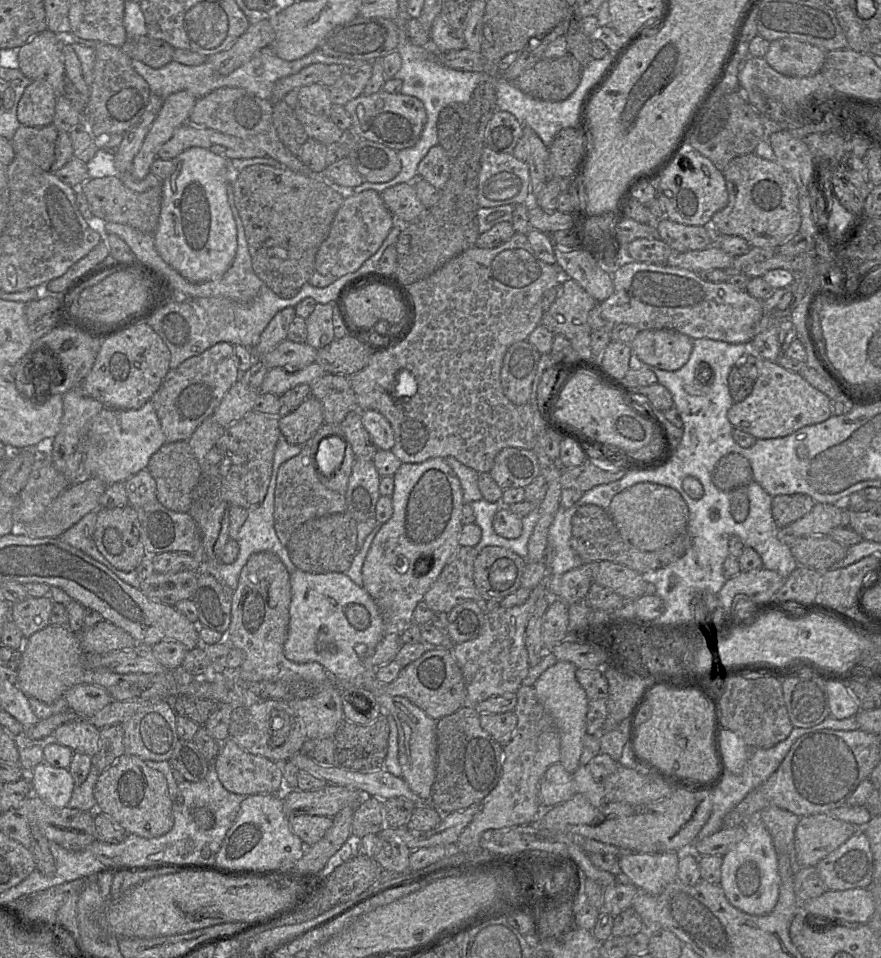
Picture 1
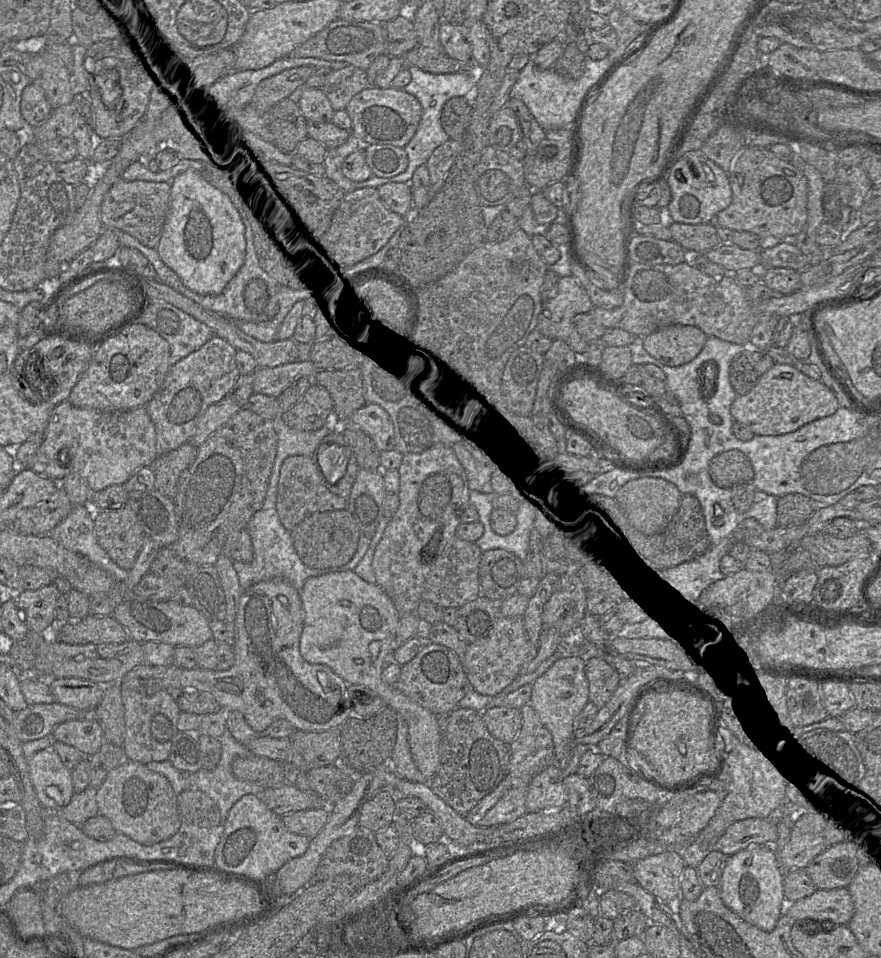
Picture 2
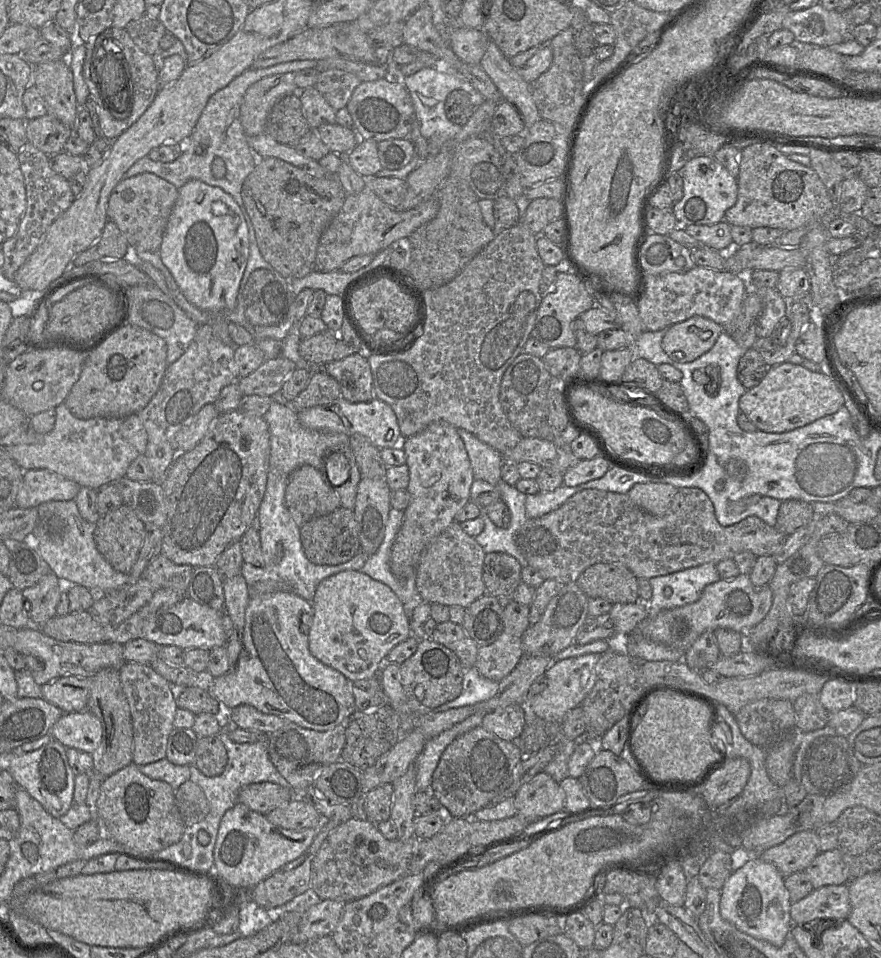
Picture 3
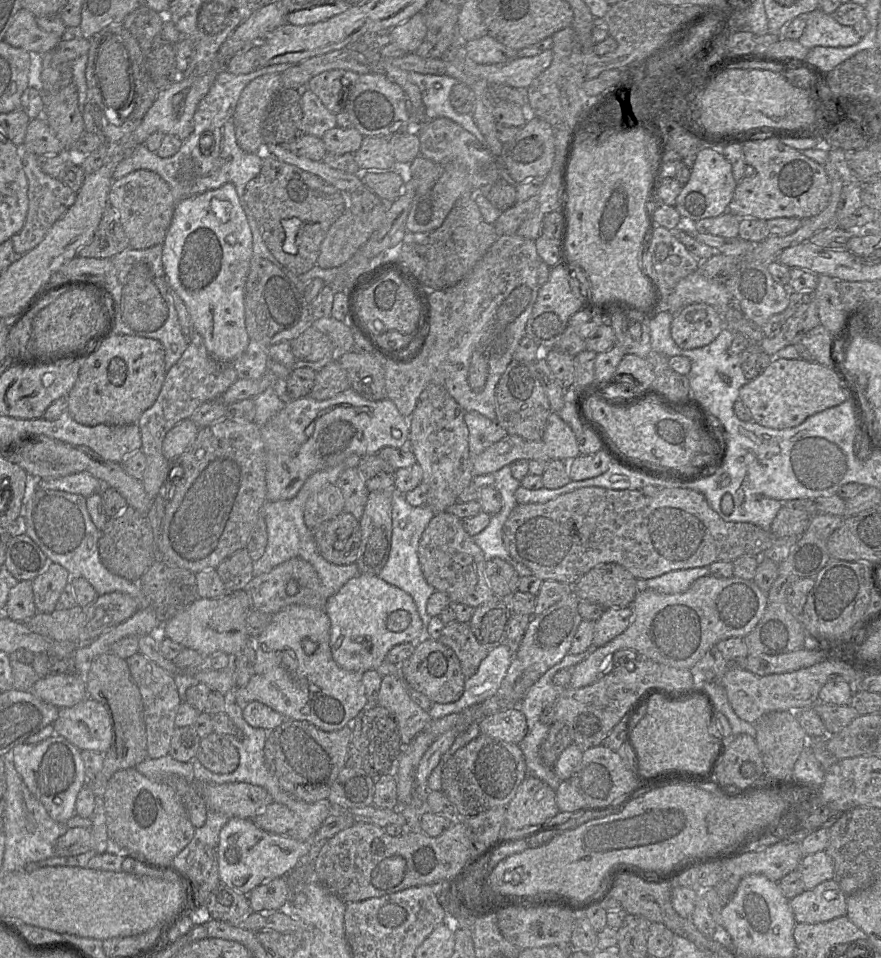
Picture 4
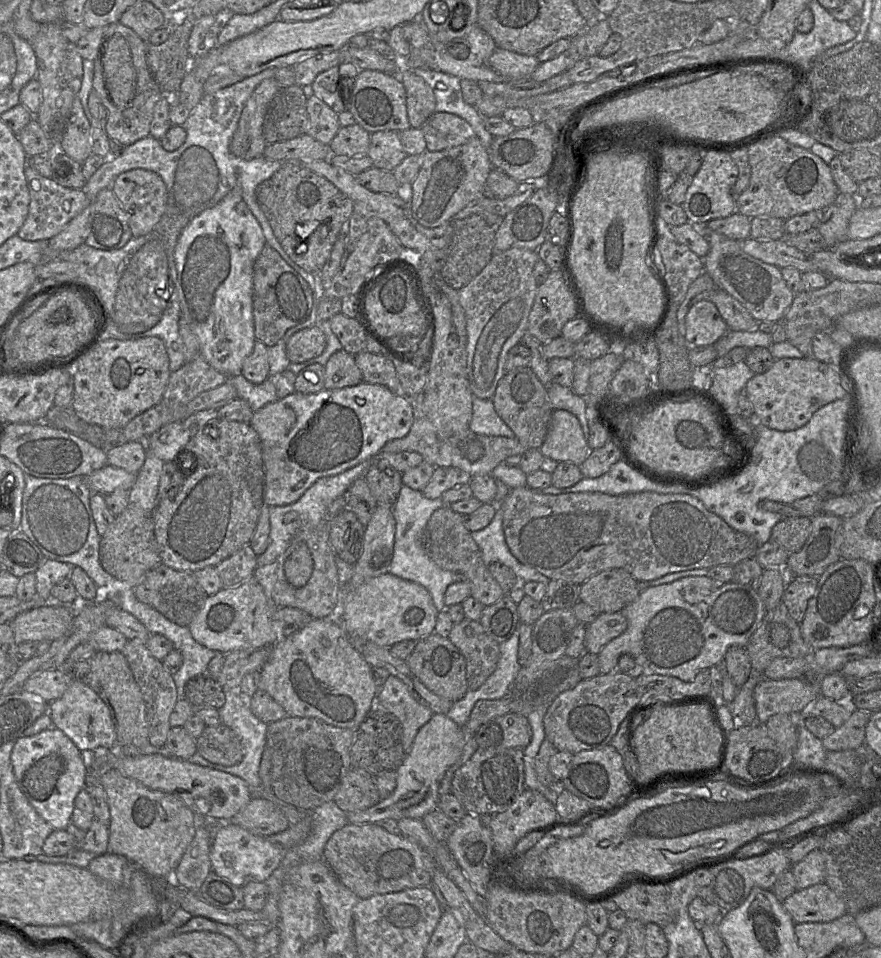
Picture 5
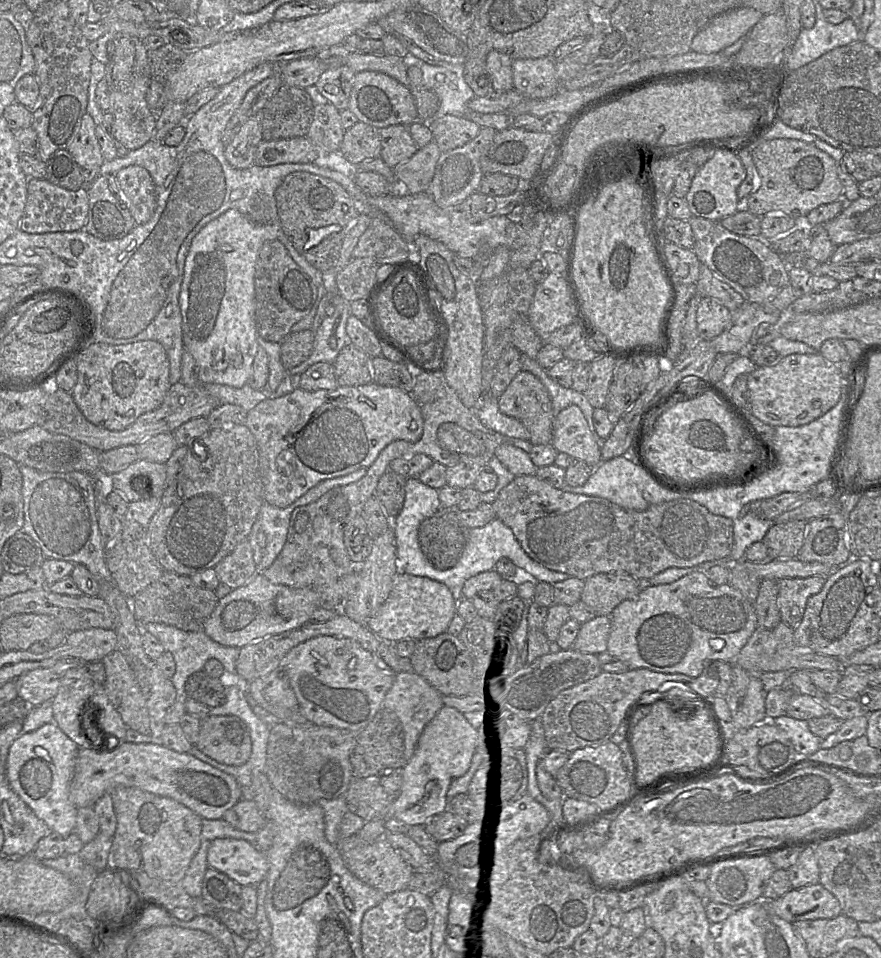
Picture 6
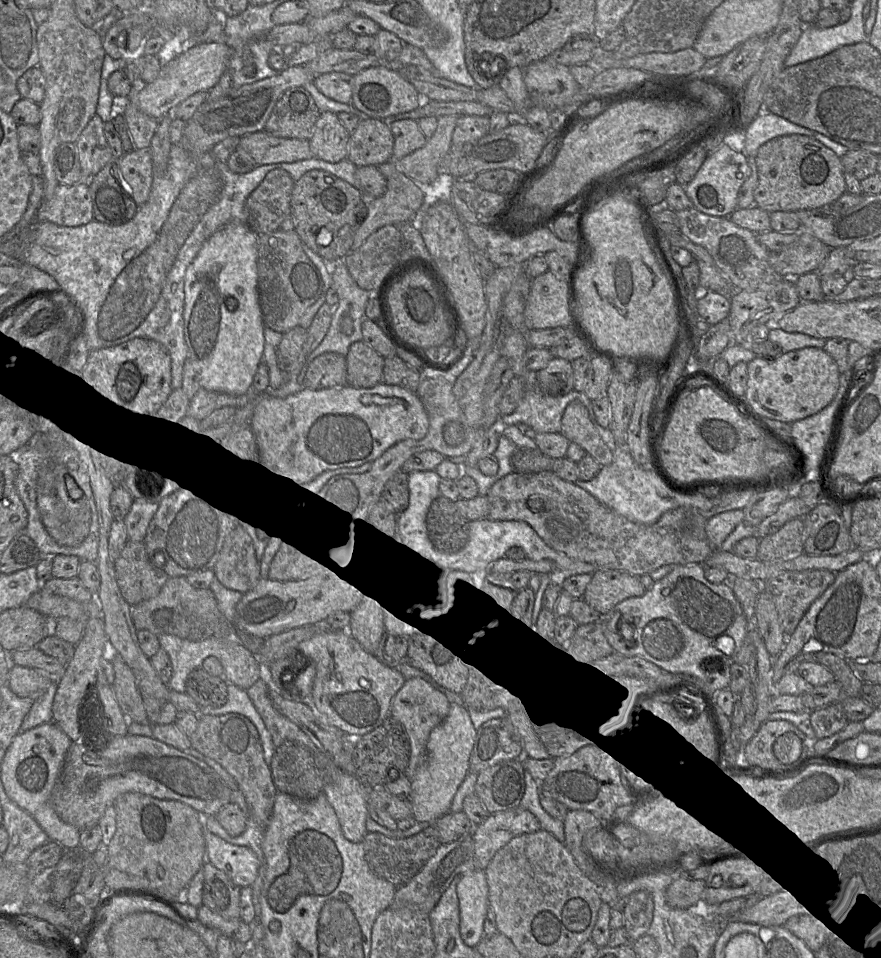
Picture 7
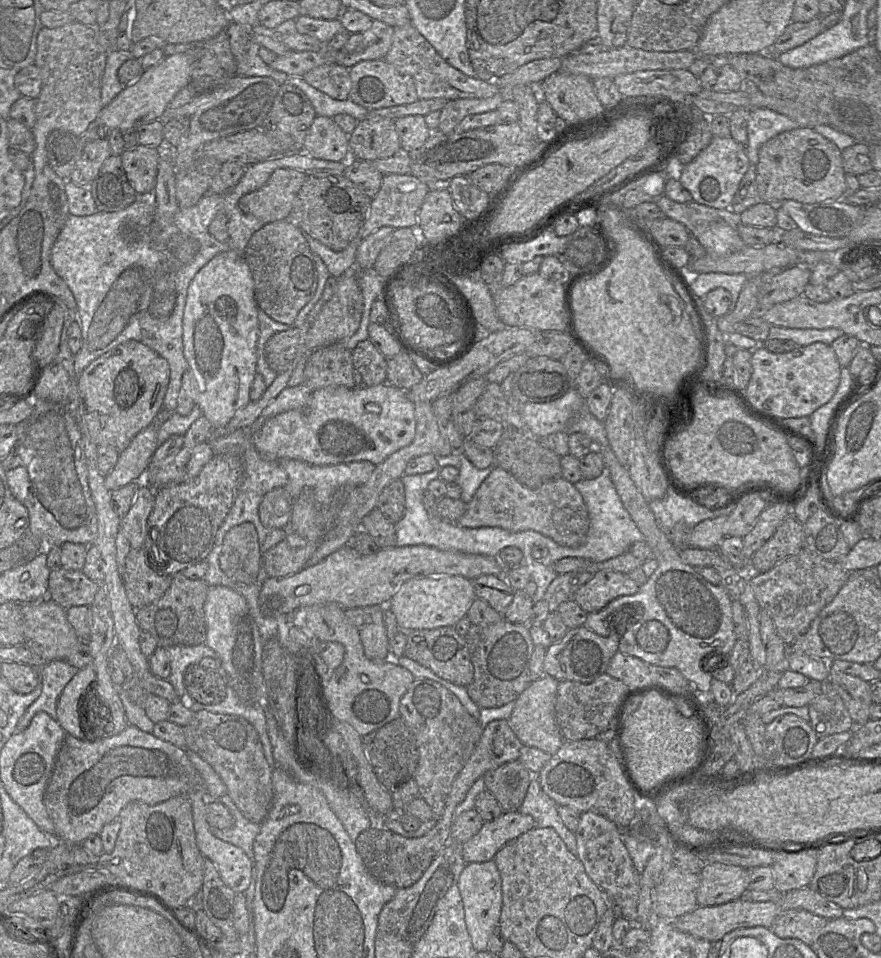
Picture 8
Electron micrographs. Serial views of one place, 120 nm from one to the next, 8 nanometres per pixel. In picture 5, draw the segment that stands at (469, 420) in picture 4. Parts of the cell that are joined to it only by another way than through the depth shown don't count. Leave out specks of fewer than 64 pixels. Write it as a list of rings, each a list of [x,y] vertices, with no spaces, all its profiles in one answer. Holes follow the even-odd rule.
[[[473,395],[470,431],[487,436],[515,438],[514,432],[497,414],[492,399],[481,399]]]

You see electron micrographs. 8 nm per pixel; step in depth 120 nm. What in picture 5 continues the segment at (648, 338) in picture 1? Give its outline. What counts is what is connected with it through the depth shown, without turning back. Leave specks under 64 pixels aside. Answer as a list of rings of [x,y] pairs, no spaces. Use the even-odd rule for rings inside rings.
[[[700,300],[685,318],[685,340],[690,347],[714,345],[728,332],[716,306],[709,300]]]

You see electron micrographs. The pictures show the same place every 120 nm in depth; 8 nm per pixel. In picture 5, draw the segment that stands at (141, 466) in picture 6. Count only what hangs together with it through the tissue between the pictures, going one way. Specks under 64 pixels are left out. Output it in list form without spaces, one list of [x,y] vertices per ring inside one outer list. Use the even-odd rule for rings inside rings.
[[[107,465],[84,479],[93,493],[108,495],[113,492],[129,492],[135,483],[136,474]]]

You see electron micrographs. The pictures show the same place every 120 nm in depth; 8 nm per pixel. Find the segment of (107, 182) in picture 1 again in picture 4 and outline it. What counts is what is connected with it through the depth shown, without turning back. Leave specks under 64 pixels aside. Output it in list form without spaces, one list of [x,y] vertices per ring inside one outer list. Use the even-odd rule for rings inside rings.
[[[146,169],[136,170],[114,180],[108,196],[108,205],[119,213],[129,246],[134,249],[163,244],[177,203],[168,183],[157,173]]]

